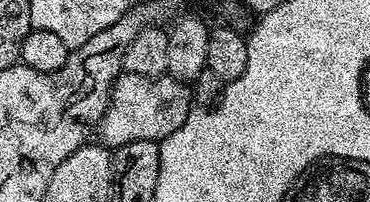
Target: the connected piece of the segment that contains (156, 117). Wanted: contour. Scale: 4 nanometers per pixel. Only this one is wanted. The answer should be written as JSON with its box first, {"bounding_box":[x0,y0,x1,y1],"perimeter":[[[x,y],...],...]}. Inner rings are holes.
{"bounding_box":[96,72,192,149],"perimeter":[[[126,72],[118,77],[110,92],[106,112],[96,125],[96,136],[98,132],[97,139],[111,149],[141,140],[161,142],[168,138],[168,134],[172,134],[172,130],[180,130],[180,126],[184,126],[190,111],[192,92],[183,81],[169,74],[151,78]]]}

